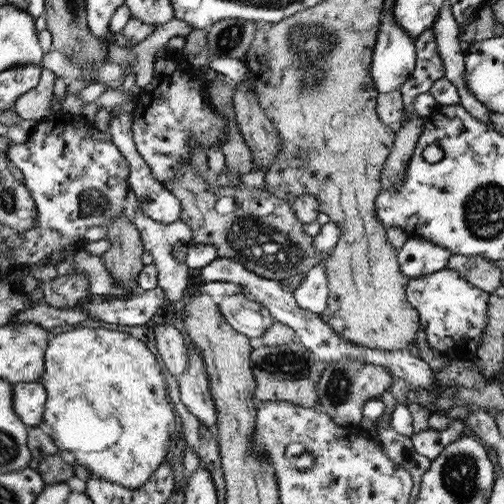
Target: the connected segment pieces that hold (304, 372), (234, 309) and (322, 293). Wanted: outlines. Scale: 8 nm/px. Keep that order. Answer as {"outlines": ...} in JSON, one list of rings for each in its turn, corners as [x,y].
{"outlines":[[[[292,340],[288,344],[278,346],[264,346],[252,349],[252,368],[256,376],[257,388],[254,390],[254,398],[257,401],[290,401],[296,406],[315,408],[318,401],[317,385],[321,380],[322,373],[325,372],[326,364],[318,359],[316,355],[297,340]]],[[[243,293],[222,297],[218,306],[230,326],[242,334],[249,335],[250,338],[262,337],[275,321],[263,304]]],[[[318,263],[306,273],[306,280],[293,292],[295,301],[320,316],[328,303],[328,282],[325,265]]]]}

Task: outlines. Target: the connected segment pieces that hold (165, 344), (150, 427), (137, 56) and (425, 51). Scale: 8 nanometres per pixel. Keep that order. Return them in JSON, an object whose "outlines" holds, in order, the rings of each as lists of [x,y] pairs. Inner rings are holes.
{"outlines":[[[[158,325],[154,329],[157,350],[164,366],[179,377],[188,365],[187,342],[180,330],[173,325]]],[[[103,327],[76,328],[51,335],[45,353],[45,372],[39,382],[48,391],[42,426],[55,441],[58,453],[68,451],[93,476],[130,489],[140,489],[162,466],[168,454],[166,446],[170,446],[176,432],[176,414],[168,402],[160,364],[144,342],[129,333]]],[[[173,18],[166,22],[166,26],[156,26],[156,29],[148,36],[131,47],[120,47],[111,43],[110,62],[125,66],[132,66],[135,72],[136,86],[144,88],[154,78],[154,56],[167,45],[170,38],[175,36],[187,37],[194,30],[188,22]]],[[[430,27],[416,37],[415,50],[417,56],[415,69],[399,89],[404,99],[404,119],[401,124],[408,121],[410,115],[415,114],[414,99],[416,96],[429,92],[436,80],[445,77],[444,62],[438,52],[434,28]]]]}

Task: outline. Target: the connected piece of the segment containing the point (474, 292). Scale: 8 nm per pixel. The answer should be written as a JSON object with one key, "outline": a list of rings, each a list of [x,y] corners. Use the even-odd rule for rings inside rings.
{"outline":[[[442,269],[430,274],[409,278],[405,292],[408,302],[416,309],[428,344],[450,360],[476,359],[482,333],[488,321],[489,293],[472,286],[458,271]]]}

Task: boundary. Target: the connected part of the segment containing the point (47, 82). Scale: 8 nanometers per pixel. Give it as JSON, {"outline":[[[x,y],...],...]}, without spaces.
{"outline":[[[43,68],[38,86],[18,96],[13,111],[24,120],[34,120],[38,123],[47,117],[52,112],[50,107],[54,96],[55,78],[54,73]]]}

